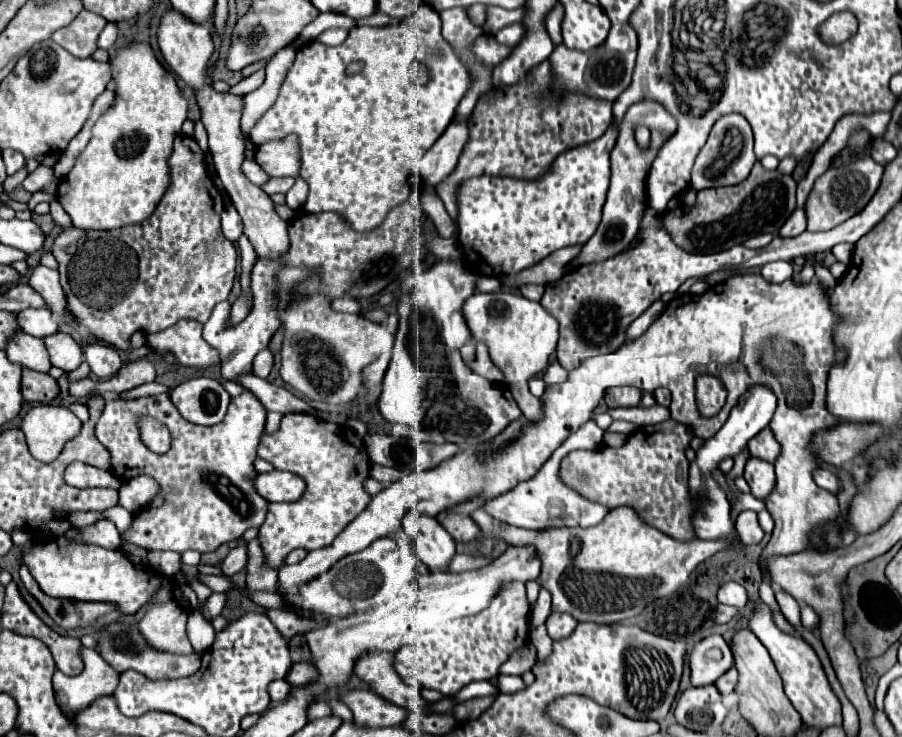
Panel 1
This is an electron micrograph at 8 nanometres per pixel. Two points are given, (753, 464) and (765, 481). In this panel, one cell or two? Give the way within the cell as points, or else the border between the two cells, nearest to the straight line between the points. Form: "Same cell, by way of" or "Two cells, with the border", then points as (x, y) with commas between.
Same cell, by way of (762, 469)

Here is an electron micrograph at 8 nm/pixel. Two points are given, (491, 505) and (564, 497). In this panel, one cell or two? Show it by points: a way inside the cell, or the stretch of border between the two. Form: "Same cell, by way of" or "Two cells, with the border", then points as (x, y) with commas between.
Same cell, by way of (518, 500), (538, 497)

